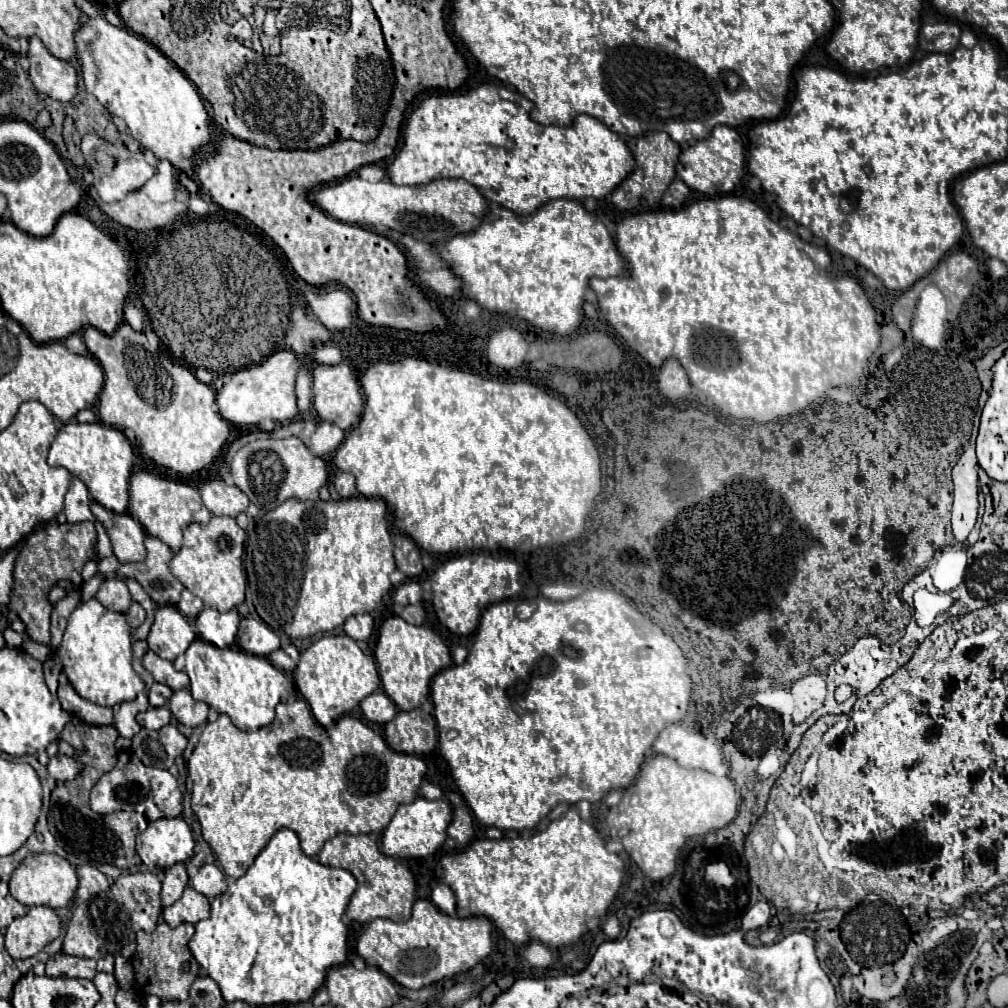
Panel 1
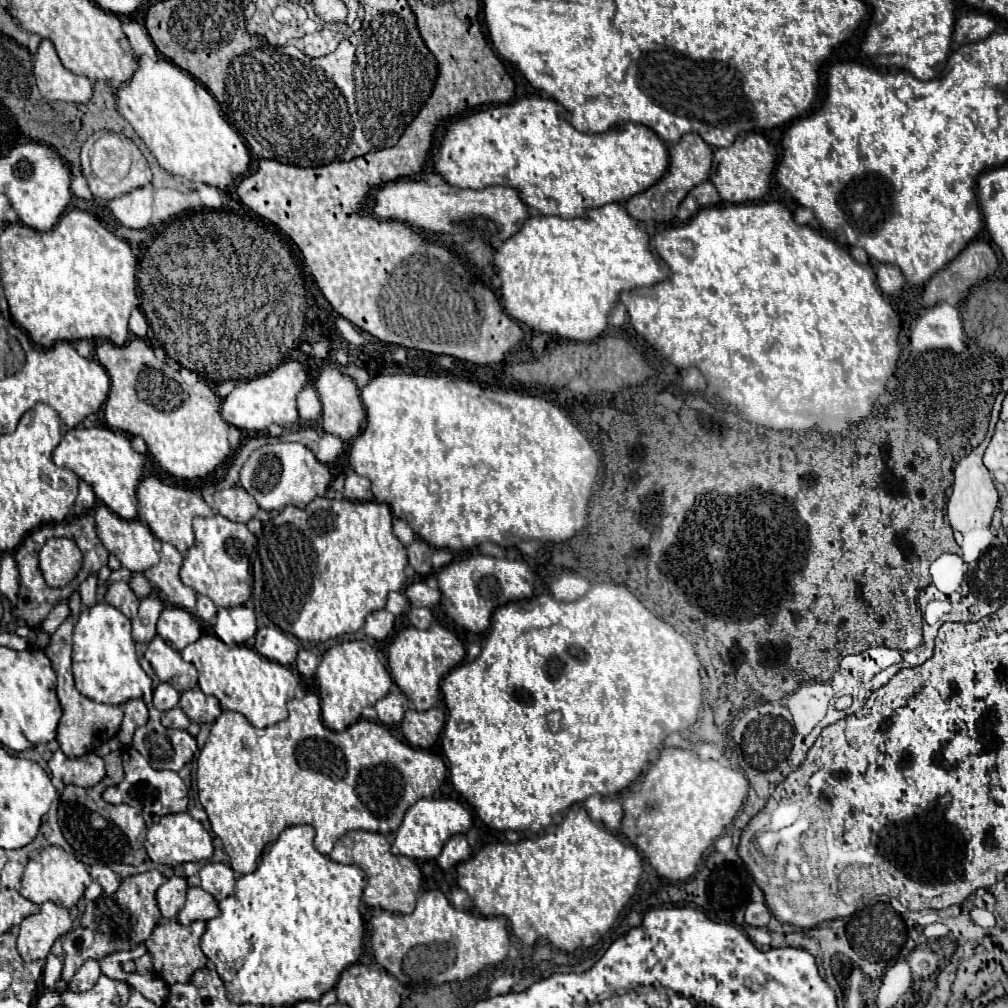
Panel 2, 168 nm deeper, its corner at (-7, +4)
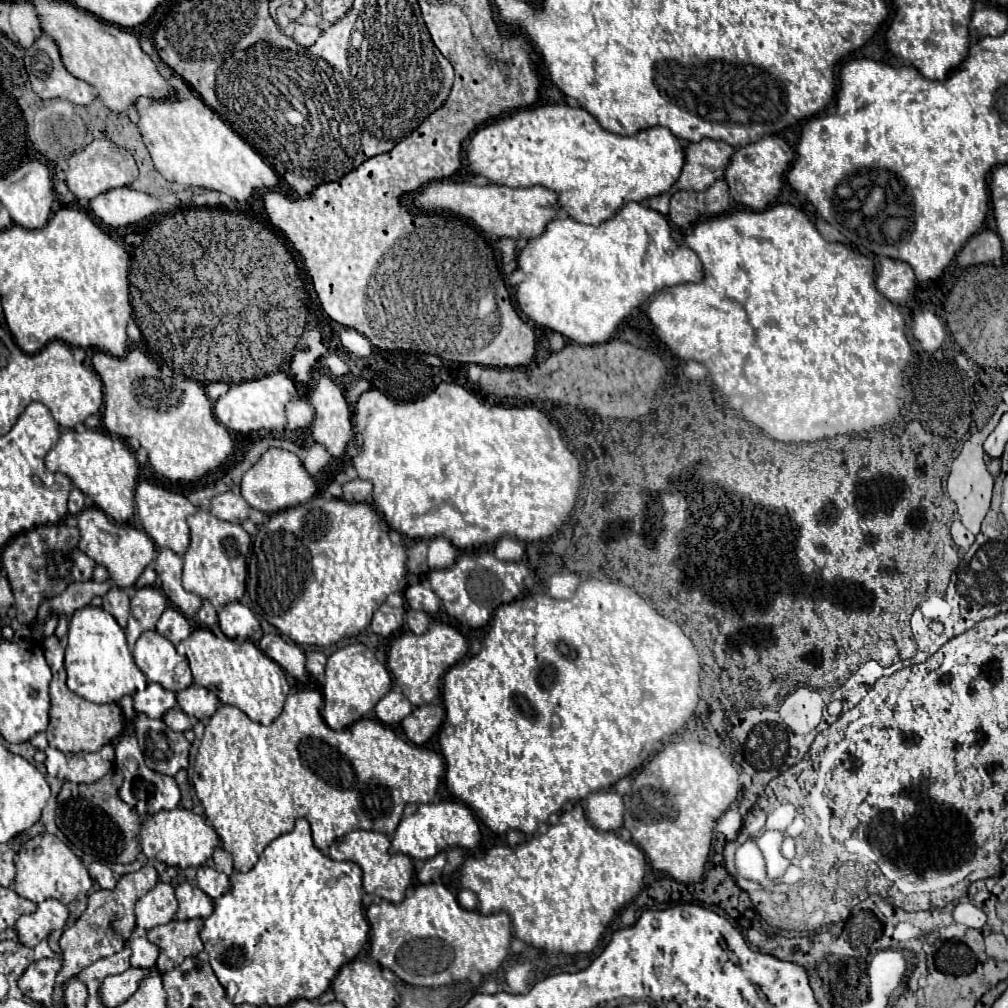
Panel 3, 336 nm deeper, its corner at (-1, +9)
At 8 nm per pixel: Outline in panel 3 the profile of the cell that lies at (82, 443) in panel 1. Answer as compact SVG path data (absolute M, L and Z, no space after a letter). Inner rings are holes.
M67 430L61 434L55 448L51 448L47 454L45 466L49 472L61 472L69 476L73 486L79 488L85 496L91 496L93 502L117 524L127 524L133 516L139 464L133 448L121 438L113 438L101 430L85 430L81 434Z

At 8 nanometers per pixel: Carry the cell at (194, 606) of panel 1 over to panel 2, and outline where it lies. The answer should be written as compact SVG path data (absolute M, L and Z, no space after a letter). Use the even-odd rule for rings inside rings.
M197 595L197 605L193 609L193 615L197 619L203 619L203 621L213 621L215 613L217 613L215 603L209 597L205 597L205 595Z

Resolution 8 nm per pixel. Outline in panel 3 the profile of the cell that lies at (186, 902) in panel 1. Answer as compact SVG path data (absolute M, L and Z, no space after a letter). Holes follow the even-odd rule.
M183 882L175 888L175 896L179 902L177 920L191 920L191 918L203 918L205 920L213 912L213 900L197 886Z

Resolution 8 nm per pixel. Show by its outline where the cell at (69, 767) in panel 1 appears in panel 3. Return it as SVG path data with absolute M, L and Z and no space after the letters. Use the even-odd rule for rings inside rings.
M111 744L103 746L99 752L67 753L47 747L45 766L47 772L61 780L69 780L75 784L93 784L103 778L107 770L113 766L113 748Z

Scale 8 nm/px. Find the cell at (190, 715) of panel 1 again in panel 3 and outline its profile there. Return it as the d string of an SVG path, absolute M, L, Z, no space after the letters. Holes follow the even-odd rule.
M191 684L189 688L177 694L177 704L187 716L193 716L197 720L209 720L217 710L219 698L211 690Z

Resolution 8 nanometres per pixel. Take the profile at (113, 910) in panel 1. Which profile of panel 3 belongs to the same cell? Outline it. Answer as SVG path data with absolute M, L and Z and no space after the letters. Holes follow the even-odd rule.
M143 866L137 872L121 876L121 880L117 882L113 892L99 890L89 896L87 910L81 914L81 918L69 930L63 932L63 936L59 940L59 946L63 950L63 970L57 976L57 988L53 994L55 1006L61 1006L61 1002L63 1002L63 988L61 988L63 982L67 982L71 976L77 976L83 968L91 966L95 960L111 956L125 946L125 940L135 930L135 902L141 896L145 896L155 884L157 884L157 870L153 866Z

